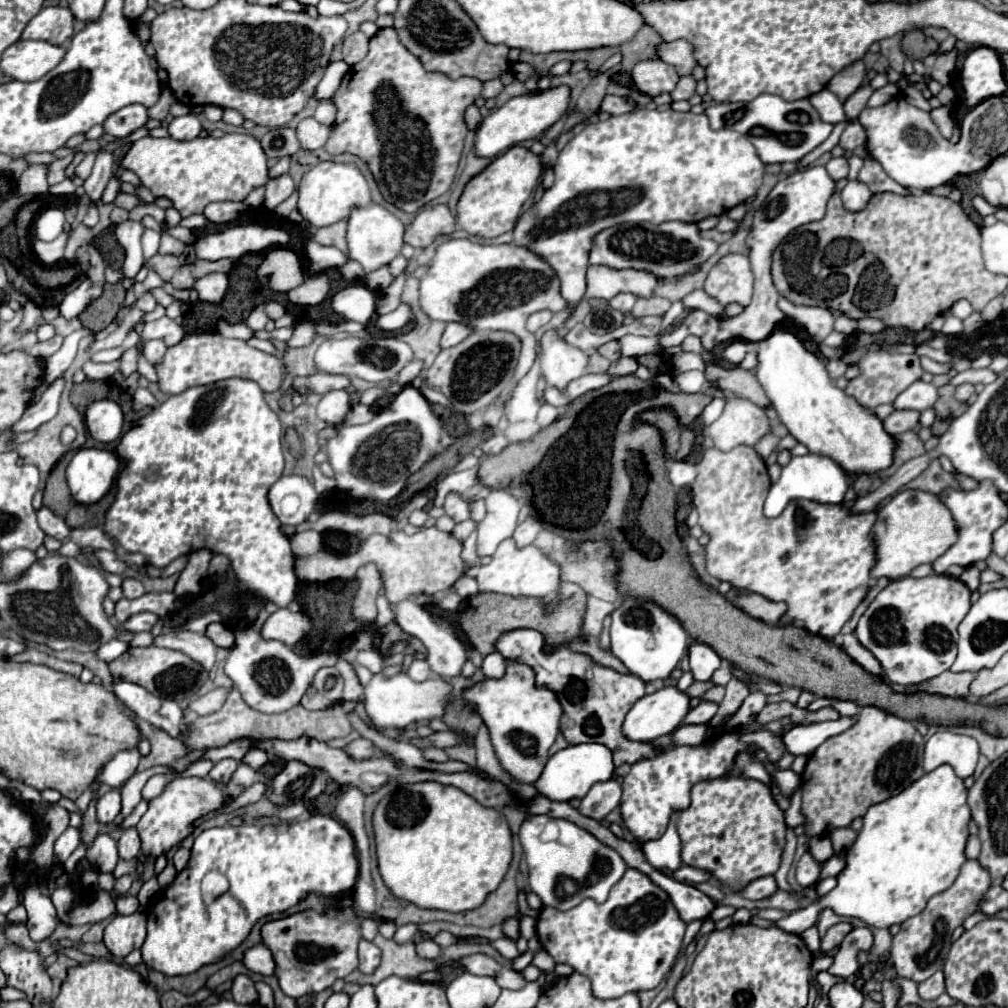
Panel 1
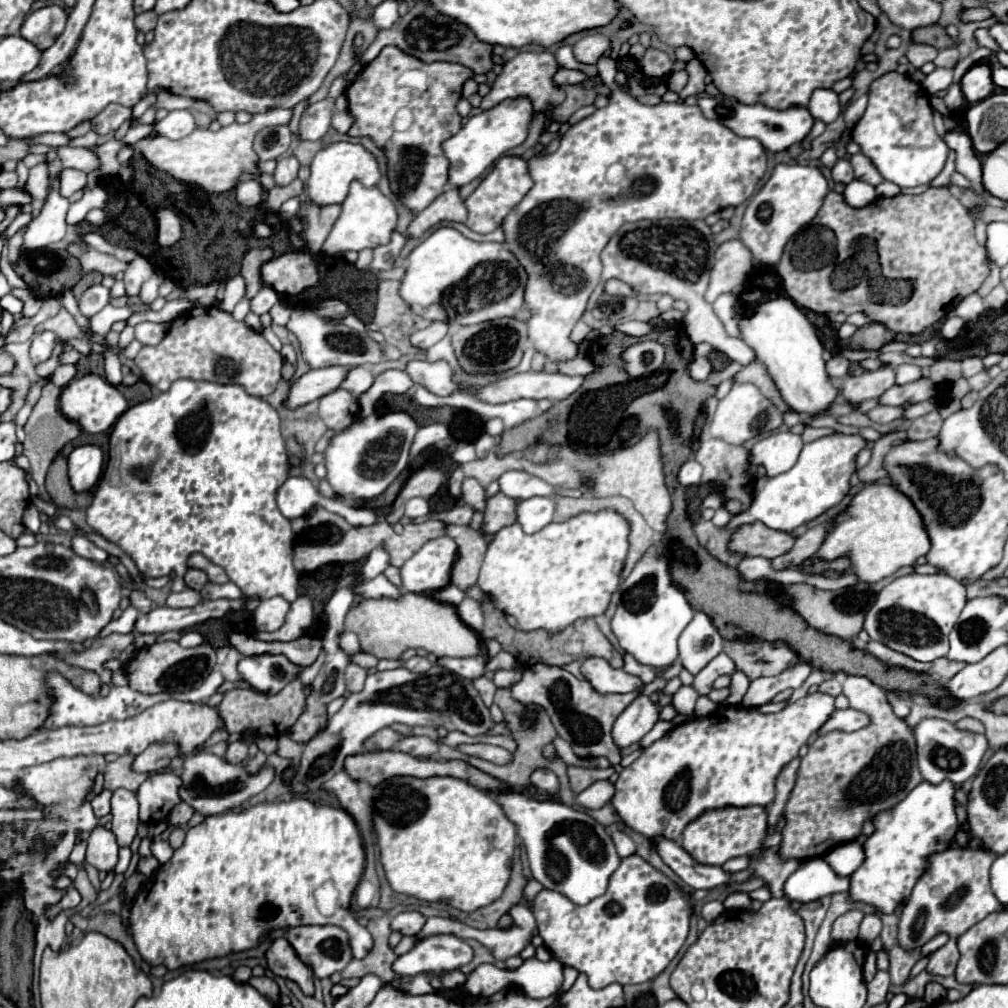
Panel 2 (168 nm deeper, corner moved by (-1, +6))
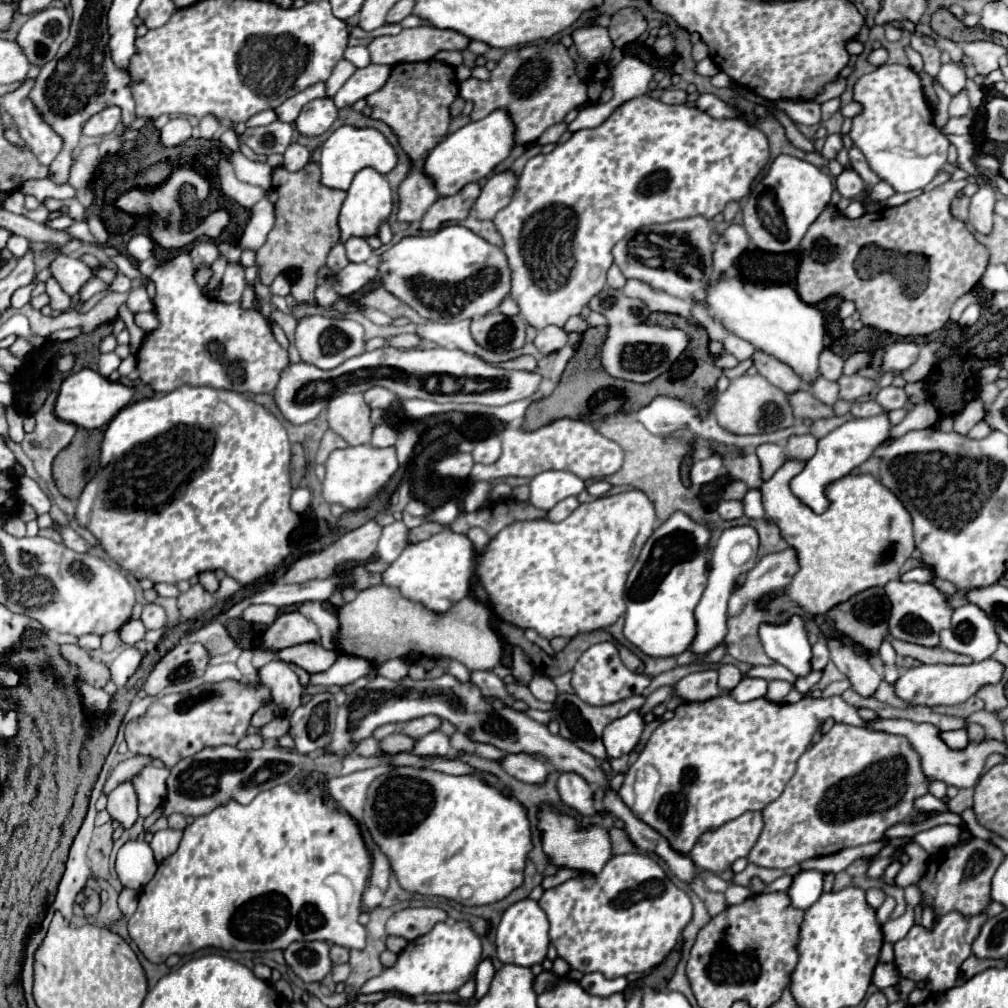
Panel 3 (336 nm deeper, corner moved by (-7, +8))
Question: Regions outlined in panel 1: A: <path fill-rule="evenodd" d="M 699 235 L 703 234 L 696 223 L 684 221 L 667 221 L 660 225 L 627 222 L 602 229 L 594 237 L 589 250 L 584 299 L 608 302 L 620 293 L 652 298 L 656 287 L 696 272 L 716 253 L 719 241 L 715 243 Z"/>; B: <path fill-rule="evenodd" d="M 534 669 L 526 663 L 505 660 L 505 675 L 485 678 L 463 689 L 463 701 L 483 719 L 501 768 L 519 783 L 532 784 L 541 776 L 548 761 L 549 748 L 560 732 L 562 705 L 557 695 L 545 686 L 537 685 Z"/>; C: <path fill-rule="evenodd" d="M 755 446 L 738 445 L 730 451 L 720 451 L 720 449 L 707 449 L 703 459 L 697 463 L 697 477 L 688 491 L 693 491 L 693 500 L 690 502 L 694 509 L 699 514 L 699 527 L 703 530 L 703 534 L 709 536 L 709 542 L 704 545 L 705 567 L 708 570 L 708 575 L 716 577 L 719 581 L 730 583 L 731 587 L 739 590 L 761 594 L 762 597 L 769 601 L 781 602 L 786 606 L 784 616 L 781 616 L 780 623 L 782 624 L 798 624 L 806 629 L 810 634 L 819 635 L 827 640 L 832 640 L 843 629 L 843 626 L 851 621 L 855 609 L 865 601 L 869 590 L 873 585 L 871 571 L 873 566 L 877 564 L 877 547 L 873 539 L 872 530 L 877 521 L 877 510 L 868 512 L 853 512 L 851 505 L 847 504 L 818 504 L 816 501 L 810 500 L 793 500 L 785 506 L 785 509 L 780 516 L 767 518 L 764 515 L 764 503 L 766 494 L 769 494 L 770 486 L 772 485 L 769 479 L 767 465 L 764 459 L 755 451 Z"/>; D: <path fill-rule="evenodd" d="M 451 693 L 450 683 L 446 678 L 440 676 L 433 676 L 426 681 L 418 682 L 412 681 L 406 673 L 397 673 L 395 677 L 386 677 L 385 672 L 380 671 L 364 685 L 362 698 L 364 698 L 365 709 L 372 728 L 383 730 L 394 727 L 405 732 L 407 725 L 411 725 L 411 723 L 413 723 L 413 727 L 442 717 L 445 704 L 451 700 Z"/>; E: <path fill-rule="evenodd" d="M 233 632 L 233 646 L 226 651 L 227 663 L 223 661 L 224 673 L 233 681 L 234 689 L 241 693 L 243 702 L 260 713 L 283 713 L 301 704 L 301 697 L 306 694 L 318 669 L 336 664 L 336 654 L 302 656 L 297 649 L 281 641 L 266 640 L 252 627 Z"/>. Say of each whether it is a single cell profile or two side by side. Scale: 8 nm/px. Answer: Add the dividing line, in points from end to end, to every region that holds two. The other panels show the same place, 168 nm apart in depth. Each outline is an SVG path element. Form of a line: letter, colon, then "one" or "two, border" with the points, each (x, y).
A: two, border (590, 264), (607, 264), (610, 267), (616, 268), (632, 267), (644, 269), (668, 281)
B: one
C: one
D: one
E: one

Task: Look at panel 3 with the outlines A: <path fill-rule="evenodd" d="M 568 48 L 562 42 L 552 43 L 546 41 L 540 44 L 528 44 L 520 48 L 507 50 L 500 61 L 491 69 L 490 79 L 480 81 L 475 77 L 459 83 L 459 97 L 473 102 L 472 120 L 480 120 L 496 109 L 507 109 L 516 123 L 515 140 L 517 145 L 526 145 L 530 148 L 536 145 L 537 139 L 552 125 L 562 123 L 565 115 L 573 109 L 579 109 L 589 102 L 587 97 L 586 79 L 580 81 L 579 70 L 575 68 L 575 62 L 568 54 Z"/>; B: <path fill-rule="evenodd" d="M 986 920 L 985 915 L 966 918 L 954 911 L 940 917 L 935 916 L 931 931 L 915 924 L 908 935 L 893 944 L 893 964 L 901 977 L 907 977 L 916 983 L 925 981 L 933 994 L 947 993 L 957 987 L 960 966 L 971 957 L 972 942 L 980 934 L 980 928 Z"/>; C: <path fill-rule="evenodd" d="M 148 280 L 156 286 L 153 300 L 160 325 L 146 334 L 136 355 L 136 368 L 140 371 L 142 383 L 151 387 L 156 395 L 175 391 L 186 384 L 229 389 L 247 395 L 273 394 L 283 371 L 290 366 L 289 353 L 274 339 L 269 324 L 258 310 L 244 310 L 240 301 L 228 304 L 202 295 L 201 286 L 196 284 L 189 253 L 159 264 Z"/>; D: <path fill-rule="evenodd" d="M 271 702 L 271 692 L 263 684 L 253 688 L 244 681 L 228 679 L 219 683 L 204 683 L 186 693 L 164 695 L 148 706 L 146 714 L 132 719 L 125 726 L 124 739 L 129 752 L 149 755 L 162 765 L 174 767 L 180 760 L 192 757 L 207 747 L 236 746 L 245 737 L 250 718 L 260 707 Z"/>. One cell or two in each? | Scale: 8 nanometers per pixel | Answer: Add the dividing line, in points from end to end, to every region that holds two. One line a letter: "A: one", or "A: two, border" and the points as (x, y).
A: one
B: one
C: one
D: one

